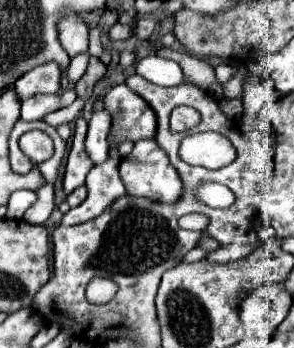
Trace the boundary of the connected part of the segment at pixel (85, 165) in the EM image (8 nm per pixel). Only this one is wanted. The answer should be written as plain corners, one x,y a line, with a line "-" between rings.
78,117
74,121
74,137
72,137
72,149
68,153
68,161
66,161
66,173
64,173
64,181
62,181
62,189
68,195
70,191
74,191
76,187
84,185
86,175
90,173
90,169
94,167
92,161
88,159
86,151
84,151
84,137
88,131
88,123

